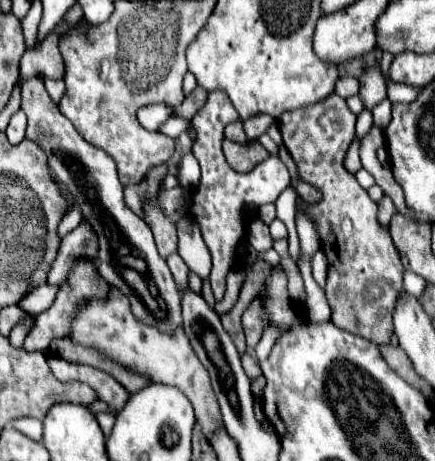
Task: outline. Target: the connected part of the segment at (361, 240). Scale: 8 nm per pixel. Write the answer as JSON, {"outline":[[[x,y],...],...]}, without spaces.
{"outline":[[[329,95],[327,99],[307,105],[295,111],[287,111],[279,117],[279,131],[283,135],[283,143],[291,153],[299,175],[303,181],[311,183],[323,193],[323,201],[317,205],[305,205],[307,213],[313,217],[319,229],[321,249],[327,255],[329,271],[327,271],[327,301],[331,307],[331,321],[349,333],[365,337],[377,345],[387,345],[393,335],[393,311],[397,305],[397,297],[403,293],[403,265],[399,253],[391,241],[391,235],[377,221],[377,203],[369,199],[367,191],[357,183],[355,175],[345,171],[343,159],[355,137],[355,115],[349,111],[345,99],[339,95]]]}

